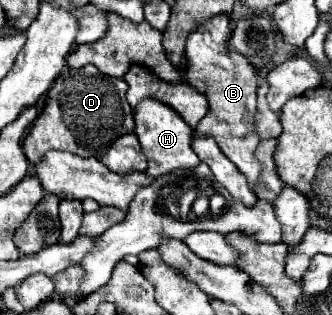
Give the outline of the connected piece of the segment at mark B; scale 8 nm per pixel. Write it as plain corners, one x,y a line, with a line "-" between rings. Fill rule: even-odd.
218,16
208,20
202,28
194,30
186,40
186,58
188,58
188,84
202,92
208,102
210,110
208,114
198,122
196,134
214,136
220,150
236,164
236,168
246,176
250,188
256,188
256,182
260,178
260,160
256,158
256,146
260,144
260,136
256,132
254,114
256,114
256,72
254,66
238,52
230,52
226,48
226,42
230,38
230,20
228,16

